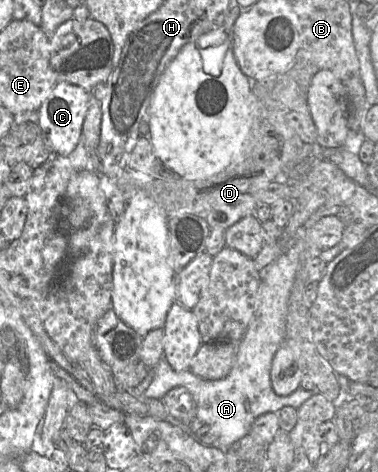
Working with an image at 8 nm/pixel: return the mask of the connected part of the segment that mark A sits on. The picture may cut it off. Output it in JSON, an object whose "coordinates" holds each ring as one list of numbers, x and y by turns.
{"coordinates":[[304,240,296,242,271,264,259,270,261,285,258,306,243,338,236,343,237,354,230,372,222,379,205,380,190,370,175,371,165,358,161,358,153,370,153,379,145,390,143,399,159,399,176,387,187,388,195,403,195,422,206,425,202,440,205,446,216,446,222,450,246,436,254,420,267,412,277,412,285,406,298,409,313,394,313,391,298,388,286,396,277,395,271,385,270,369,274,354,285,342,288,300,295,279,298,259,304,250]]}

